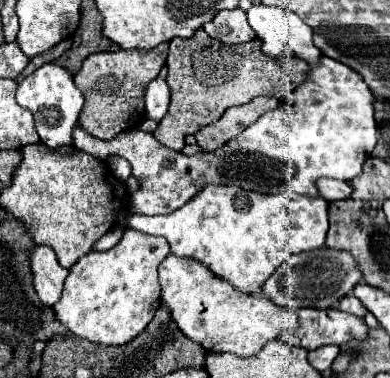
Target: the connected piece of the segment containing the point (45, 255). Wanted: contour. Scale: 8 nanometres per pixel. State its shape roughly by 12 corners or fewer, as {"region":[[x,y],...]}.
{"region":[[53,248],[31,254],[33,284],[41,302],[61,298],[69,274]]}

